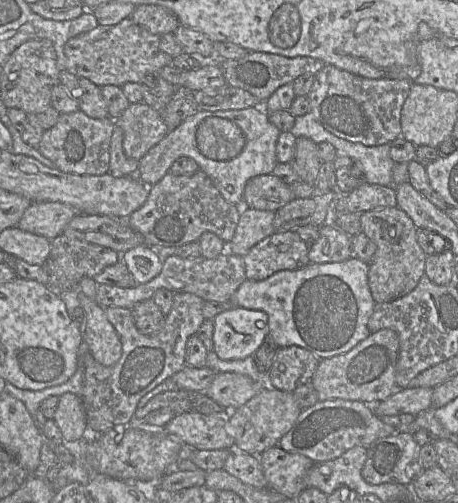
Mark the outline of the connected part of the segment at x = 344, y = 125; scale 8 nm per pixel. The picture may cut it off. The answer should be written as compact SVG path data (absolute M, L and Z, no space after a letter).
M325 65L314 75L312 88L307 95L310 113L327 131L342 139L366 146L390 144L401 136L401 110L411 85L411 82L405 79L368 79L334 65Z

